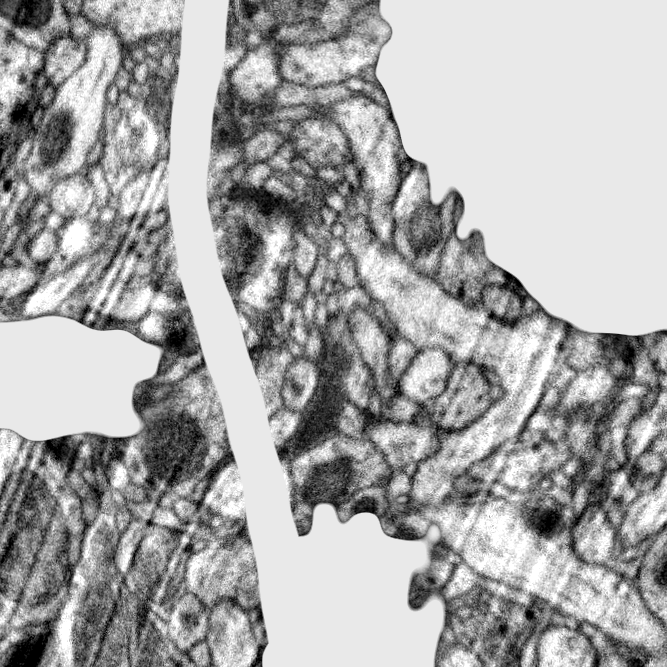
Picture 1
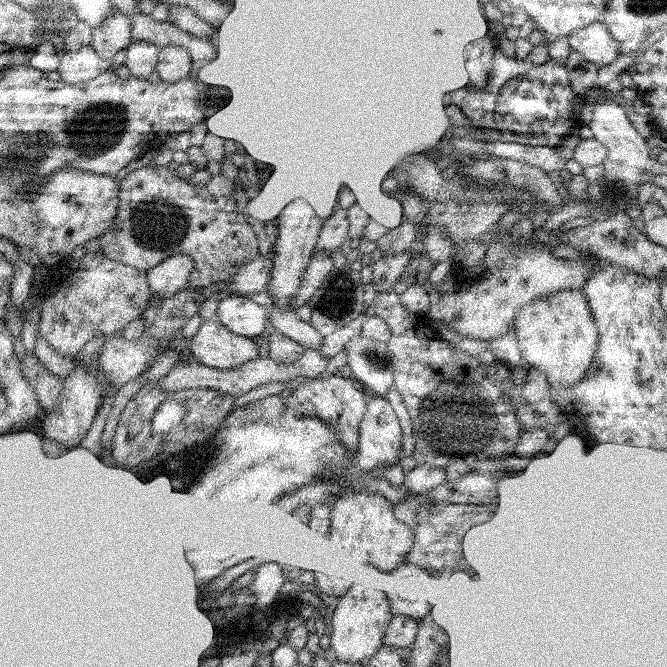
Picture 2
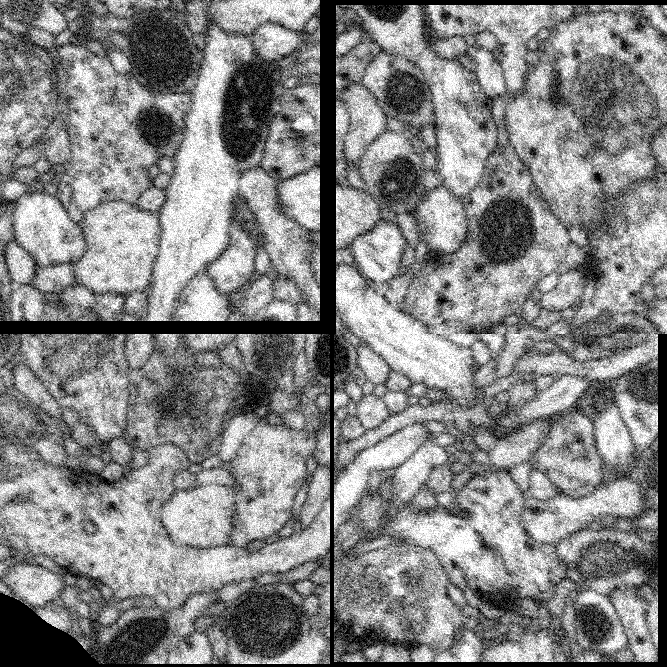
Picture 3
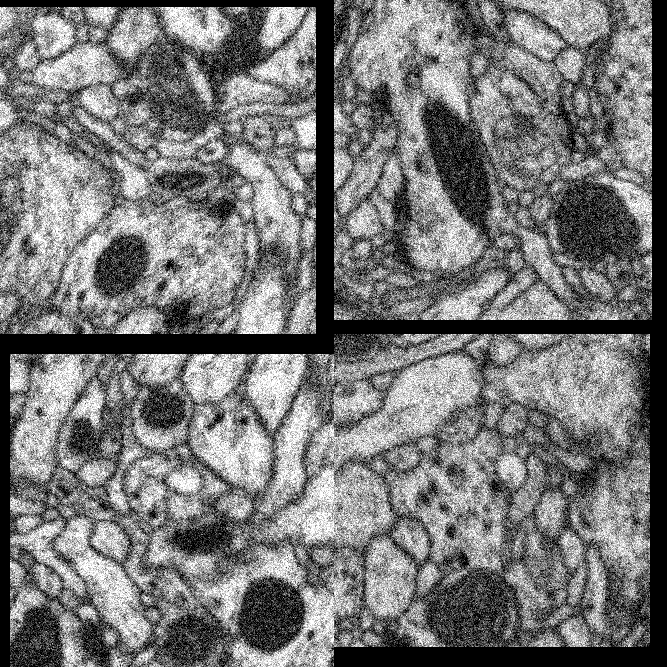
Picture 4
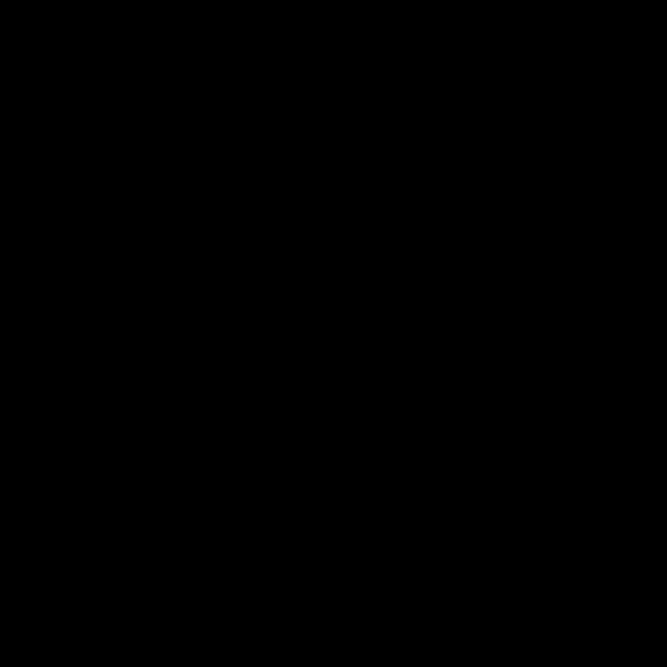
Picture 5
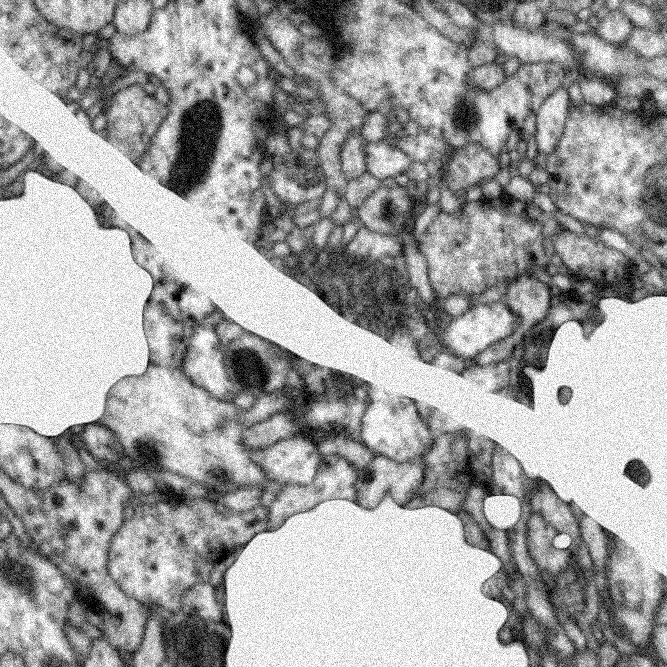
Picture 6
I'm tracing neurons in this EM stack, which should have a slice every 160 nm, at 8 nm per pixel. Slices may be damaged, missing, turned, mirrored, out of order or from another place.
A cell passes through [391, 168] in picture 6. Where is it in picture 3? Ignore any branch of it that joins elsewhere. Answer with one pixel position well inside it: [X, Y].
[33, 504]

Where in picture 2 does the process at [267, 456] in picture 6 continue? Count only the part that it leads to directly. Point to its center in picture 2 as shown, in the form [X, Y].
[379, 438]

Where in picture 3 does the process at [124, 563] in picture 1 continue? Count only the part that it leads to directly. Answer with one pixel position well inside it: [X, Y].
[76, 351]

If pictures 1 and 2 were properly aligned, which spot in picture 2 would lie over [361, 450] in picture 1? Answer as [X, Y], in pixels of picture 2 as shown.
[313, 385]

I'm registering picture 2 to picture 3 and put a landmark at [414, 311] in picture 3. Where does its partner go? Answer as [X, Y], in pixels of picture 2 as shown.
[255, 263]

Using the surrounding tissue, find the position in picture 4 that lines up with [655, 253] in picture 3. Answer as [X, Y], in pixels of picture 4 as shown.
[79, 115]

